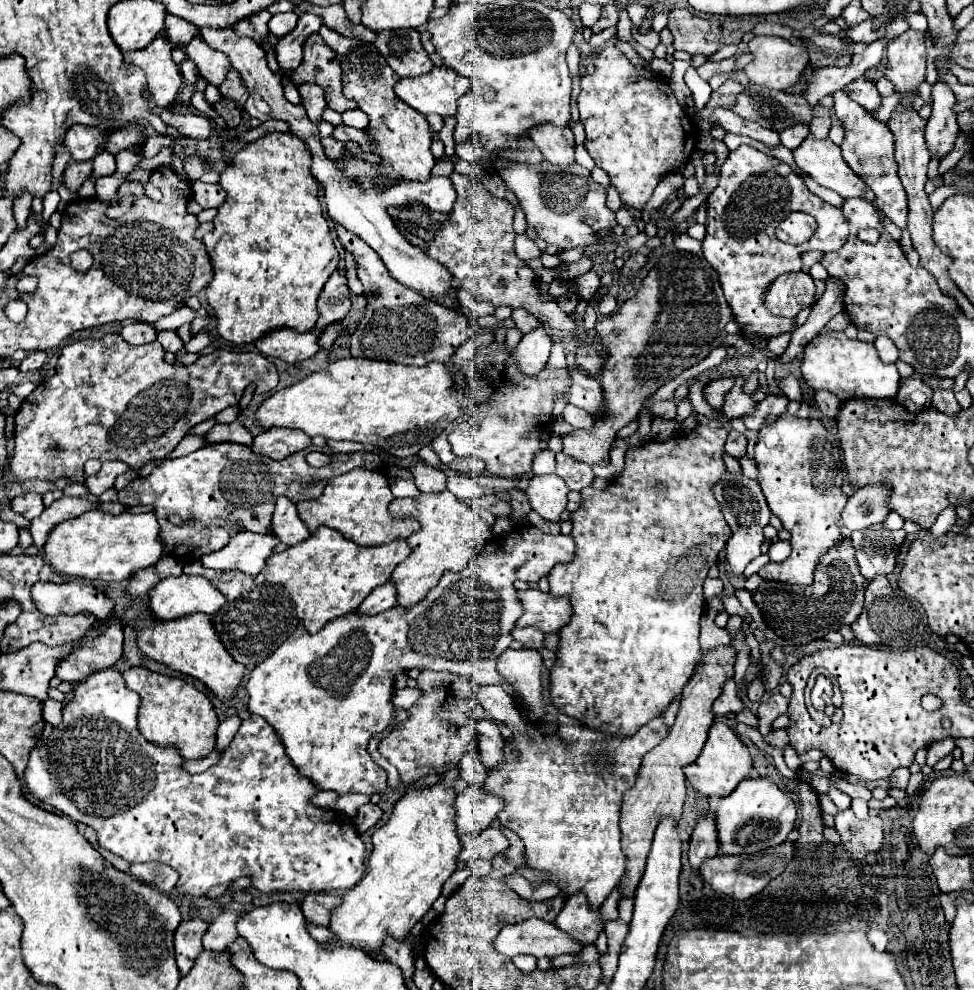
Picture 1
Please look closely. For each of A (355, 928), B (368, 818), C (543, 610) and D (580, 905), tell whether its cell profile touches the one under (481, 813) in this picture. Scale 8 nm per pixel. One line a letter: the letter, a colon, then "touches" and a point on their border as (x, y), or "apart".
A: touches (454, 817)
B: apart
C: apart
D: apart

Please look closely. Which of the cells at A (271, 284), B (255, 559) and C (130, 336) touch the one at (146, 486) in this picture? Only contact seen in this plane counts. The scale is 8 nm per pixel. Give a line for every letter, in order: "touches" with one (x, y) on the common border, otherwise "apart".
A: apart
B: touches (229, 539)
C: apart

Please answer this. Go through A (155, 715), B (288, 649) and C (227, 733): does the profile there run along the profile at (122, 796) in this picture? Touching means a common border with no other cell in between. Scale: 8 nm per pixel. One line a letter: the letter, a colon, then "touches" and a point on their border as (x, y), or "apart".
A: touches (137, 722)
B: touches (285, 751)
C: touches (232, 739)

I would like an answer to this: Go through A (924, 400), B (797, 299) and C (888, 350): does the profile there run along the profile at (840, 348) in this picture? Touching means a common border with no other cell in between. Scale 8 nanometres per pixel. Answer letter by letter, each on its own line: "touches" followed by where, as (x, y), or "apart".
A: touches (897, 390)
B: apart
C: touches (880, 357)

